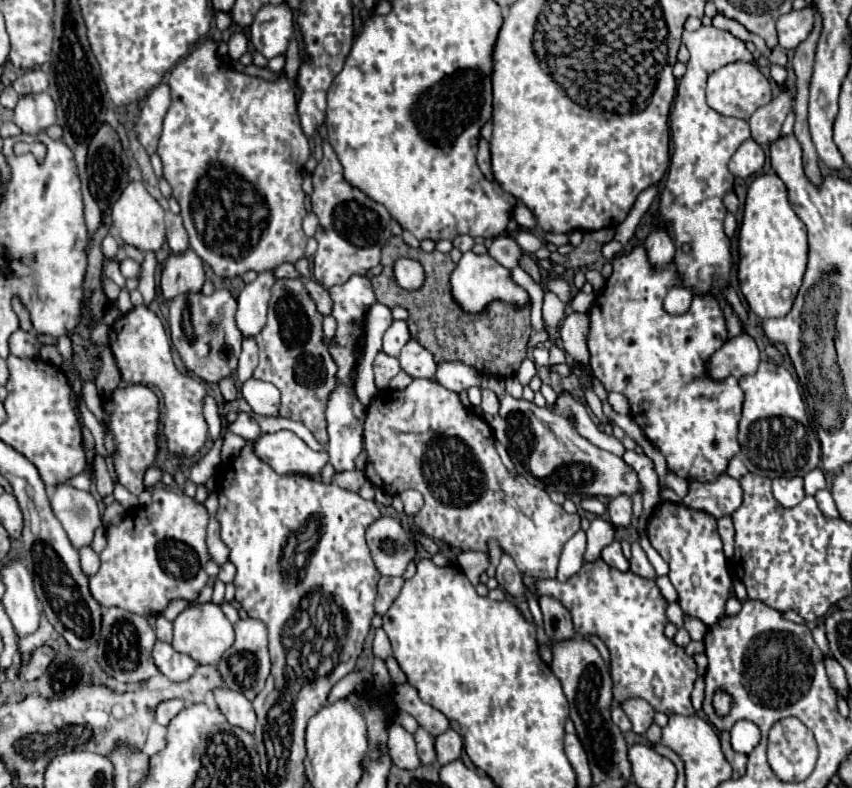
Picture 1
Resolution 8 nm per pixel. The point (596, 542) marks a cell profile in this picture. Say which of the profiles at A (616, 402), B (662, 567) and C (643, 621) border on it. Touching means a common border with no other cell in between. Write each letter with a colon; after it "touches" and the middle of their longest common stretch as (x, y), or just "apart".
A: apart
B: apart
C: touches (592, 560)

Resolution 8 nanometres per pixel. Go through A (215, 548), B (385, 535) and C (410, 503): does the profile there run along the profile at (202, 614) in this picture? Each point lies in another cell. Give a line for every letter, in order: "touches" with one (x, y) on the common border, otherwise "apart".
A: apart
B: apart
C: apart

